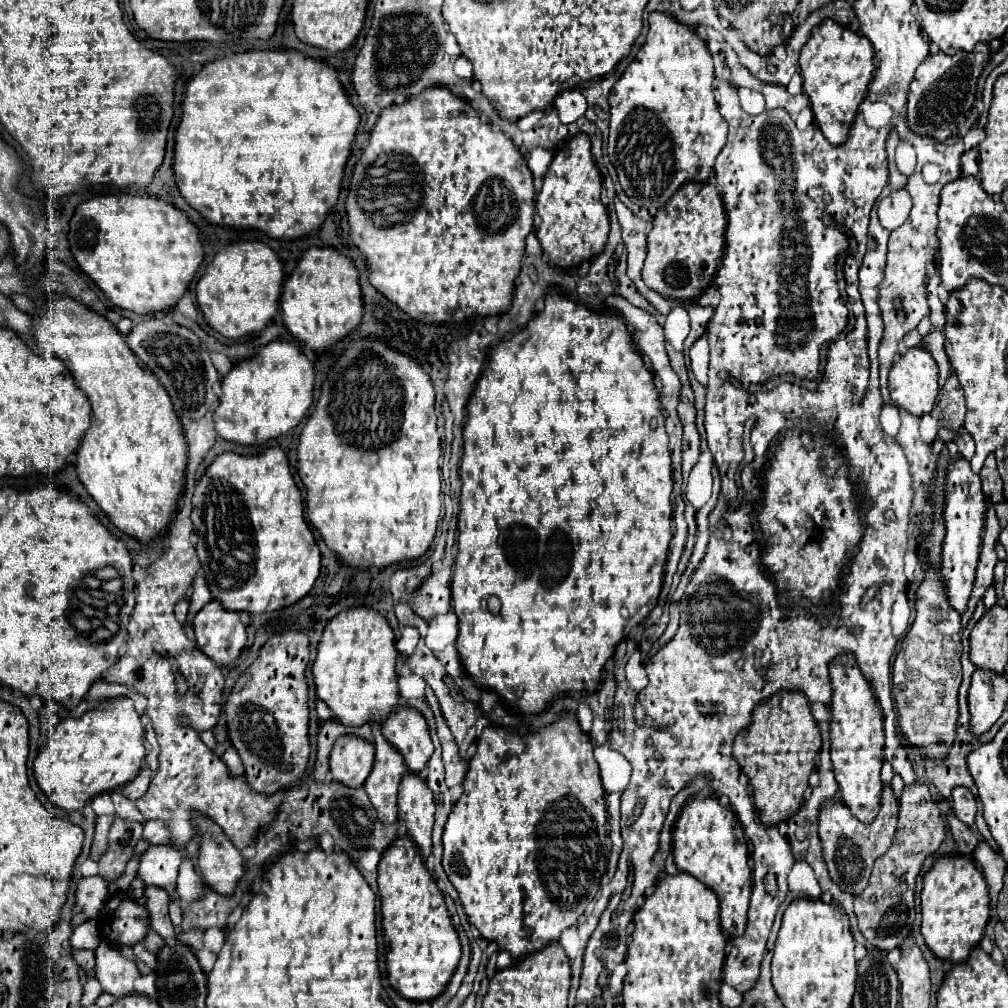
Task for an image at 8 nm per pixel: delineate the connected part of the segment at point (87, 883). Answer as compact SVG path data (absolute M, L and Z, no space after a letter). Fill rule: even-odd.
M100 876L80 878L76 888L76 906L88 920L100 916L106 906L106 882Z

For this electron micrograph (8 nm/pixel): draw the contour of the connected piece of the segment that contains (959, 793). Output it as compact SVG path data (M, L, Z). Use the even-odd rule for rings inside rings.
M954 788L952 792L952 808L954 814L966 824L966 826L974 826L974 816L976 816L976 798L972 796L972 792L968 788Z

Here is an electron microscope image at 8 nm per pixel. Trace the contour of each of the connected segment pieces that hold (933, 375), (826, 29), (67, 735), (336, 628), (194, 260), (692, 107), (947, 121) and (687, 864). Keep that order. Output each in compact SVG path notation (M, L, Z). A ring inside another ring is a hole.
M914 346L908 352L904 352L894 362L894 368L890 368L888 390L890 390L890 398L896 406L908 410L914 416L928 414L938 396L938 366L936 366L932 354L920 346Z
M826 18L818 28L814 28L810 40L802 46L798 64L804 92L808 94L810 108L814 112L814 122L828 142L842 144L874 74L874 50L870 40L858 32L852 32L848 26Z
M126 696L112 698L112 700L102 700L96 708L88 710L82 718L64 718L58 722L54 728L50 740L46 746L40 750L40 754L34 760L34 774L46 792L46 796L52 800L54 806L64 808L68 812L80 810L88 800L92 800L96 794L114 790L118 786L124 786L142 768L142 760L146 756L144 750L144 726L140 722L138 712L134 710L134 702Z
M368 606L342 610L328 620L316 650L312 676L318 698L324 700L334 712L334 718L346 726L360 726L366 720L384 720L398 706L398 656L394 632L380 612Z
M122 194L122 196L118 196L118 198L114 198L114 196L94 196L94 198L82 202L82 204L76 208L76 212L74 212L72 220L70 220L68 240L70 240L70 250L72 250L72 254L74 254L74 258L76 258L76 262L78 262L80 268L98 284L98 288L100 288L116 306L126 308L126 310L132 310L132 312L136 312L136 314L152 314L152 312L156 312L156 310L170 310L170 308L178 302L178 298L186 292L190 280L194 278L198 266L200 266L202 260L204 260L204 250L202 250L202 244L200 244L200 238L198 238L198 228L188 220L188 216L186 216L184 212L180 212L180 210L174 208L172 204L168 204L168 202L160 200L160 198L152 198L152 196L126 196L126 194Z
M652 12L650 18L650 30L648 30L648 36L646 36L646 42L644 46L638 50L636 58L628 64L628 68L624 70L624 74L620 76L620 80L612 86L610 90L610 140L608 140L608 156L610 156L610 162L614 164L616 172L618 172L618 178L620 178L620 184L624 188L624 192L630 196L632 202L644 206L650 214L656 214L656 210L660 210L668 200L670 196L684 184L684 182L704 182L708 180L710 172L714 170L714 160L718 156L718 152L724 148L726 144L726 132L728 132L728 124L726 120L720 116L718 112L718 104L714 100L714 64L712 64L712 54L708 52L708 46L706 42L696 34L696 30L692 26L686 26L686 24L680 24L678 20L670 20L670 16L662 14L662 12Z
M976 44L972 52L956 52L948 56L944 52L930 54L916 70L916 76L910 84L908 92L908 128L916 134L934 136L936 140L944 140L952 134L958 134L958 124L970 114L970 108L976 98L976 82L982 74L984 66L990 60L988 44Z
M714 796L690 798L672 832L672 854L680 872L692 874L704 886L714 890L720 900L720 924L730 936L742 936L752 892L752 870L748 866L748 842L736 814Z

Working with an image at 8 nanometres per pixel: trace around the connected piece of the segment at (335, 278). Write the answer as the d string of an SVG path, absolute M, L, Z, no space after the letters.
M310 246L298 260L292 274L284 280L280 310L286 328L314 352L328 350L334 342L350 334L362 320L362 298L358 268L336 248Z

